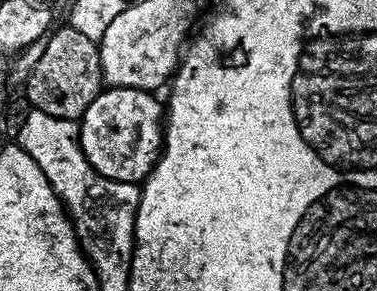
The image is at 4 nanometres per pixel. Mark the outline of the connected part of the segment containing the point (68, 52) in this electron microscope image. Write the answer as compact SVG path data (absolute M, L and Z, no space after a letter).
M69 24L57 28L48 36L49 43L46 52L34 65L28 82L22 87L22 94L28 97L28 106L34 110L41 110L58 119L79 121L86 112L86 108L103 89L101 76L100 49L97 41L87 38Z

